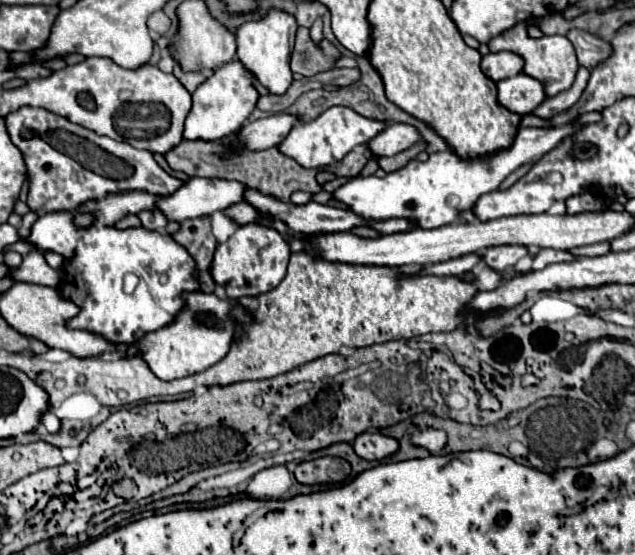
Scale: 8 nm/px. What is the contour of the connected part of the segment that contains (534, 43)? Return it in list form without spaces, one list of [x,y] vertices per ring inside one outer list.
[[[520,24],[512,26],[510,30],[498,34],[496,38],[492,38],[488,42],[488,48],[490,48],[490,52],[508,50],[508,52],[518,54],[524,60],[522,72],[532,76],[532,78],[536,78],[536,80],[540,80],[544,84],[546,98],[552,98],[552,96],[568,90],[572,86],[576,70],[578,70],[578,60],[576,60],[574,46],[572,46],[572,42],[566,36],[554,34],[554,36],[542,36],[542,38],[530,38],[526,34],[526,30],[520,28]]]

